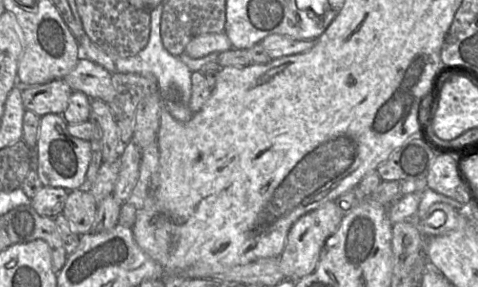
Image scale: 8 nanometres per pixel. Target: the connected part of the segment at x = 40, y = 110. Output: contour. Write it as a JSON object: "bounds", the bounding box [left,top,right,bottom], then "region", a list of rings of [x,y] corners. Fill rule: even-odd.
{"bounds":[21,79,73,116],"region":[[[55,79],[48,83],[23,87],[21,97],[25,110],[38,116],[59,114],[65,111],[73,90],[63,79]]]}

